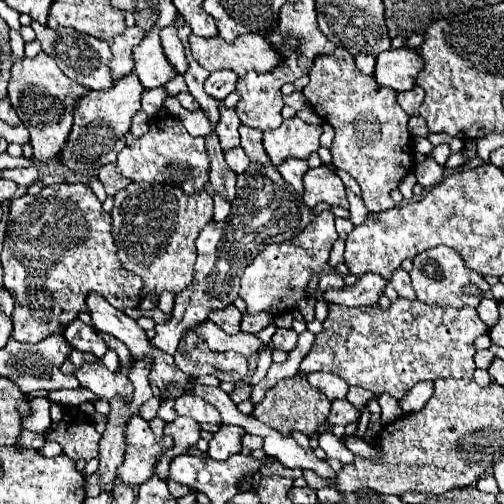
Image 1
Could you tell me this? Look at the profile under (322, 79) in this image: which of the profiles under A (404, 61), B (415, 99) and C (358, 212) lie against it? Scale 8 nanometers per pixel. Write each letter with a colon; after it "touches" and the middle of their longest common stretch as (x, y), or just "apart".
A: touches (381, 86)
B: touches (400, 106)
C: touches (365, 204)

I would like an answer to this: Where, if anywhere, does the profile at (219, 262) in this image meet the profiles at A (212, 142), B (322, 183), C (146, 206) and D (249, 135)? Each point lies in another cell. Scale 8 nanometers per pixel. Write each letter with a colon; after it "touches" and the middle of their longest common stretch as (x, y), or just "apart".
A: touches (235, 187)
B: touches (316, 205)
C: touches (196, 258)
D: touches (259, 164)

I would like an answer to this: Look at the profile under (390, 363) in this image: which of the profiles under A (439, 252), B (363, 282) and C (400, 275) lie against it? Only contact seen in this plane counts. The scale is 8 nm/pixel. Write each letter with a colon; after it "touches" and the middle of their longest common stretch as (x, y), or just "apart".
A: touches (444, 305)
B: touches (352, 307)
C: touches (407, 298)

